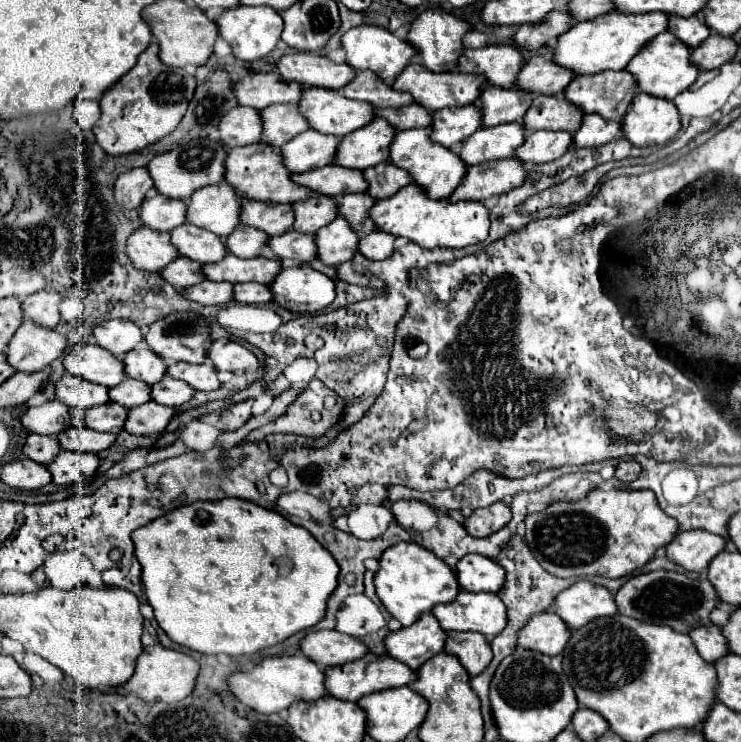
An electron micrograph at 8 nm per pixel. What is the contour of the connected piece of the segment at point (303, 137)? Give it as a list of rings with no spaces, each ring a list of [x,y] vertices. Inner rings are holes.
[[[306,130],[280,148],[284,166],[292,172],[308,172],[334,164],[340,138]]]

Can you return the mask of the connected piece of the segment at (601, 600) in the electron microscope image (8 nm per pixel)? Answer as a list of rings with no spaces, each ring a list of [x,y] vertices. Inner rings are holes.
[[[578,580],[570,588],[562,590],[554,598],[554,606],[556,614],[570,630],[580,628],[594,618],[616,614],[612,594],[604,586],[596,586],[588,580]]]

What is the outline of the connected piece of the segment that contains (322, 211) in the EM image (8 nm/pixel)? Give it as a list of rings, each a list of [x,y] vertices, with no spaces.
[[[314,194],[304,202],[294,202],[292,208],[296,212],[294,230],[304,234],[316,234],[322,226],[330,224],[338,216],[336,198],[324,194]]]

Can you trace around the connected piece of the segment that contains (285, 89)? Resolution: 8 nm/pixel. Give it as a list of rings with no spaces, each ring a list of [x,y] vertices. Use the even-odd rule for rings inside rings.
[[[258,72],[242,78],[234,86],[238,104],[262,110],[278,103],[298,103],[304,86],[298,82],[286,82],[276,72]]]

